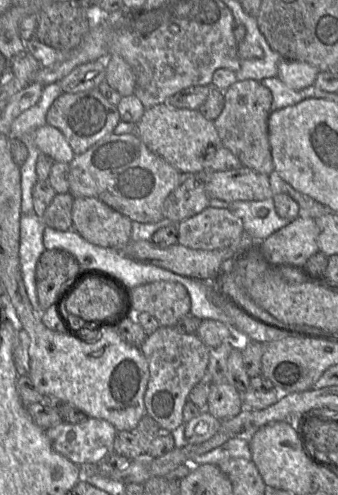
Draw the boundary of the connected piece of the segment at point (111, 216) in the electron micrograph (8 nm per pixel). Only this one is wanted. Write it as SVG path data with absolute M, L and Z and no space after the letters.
M92 197L74 198L72 228L91 244L115 248L131 241L132 221Z

